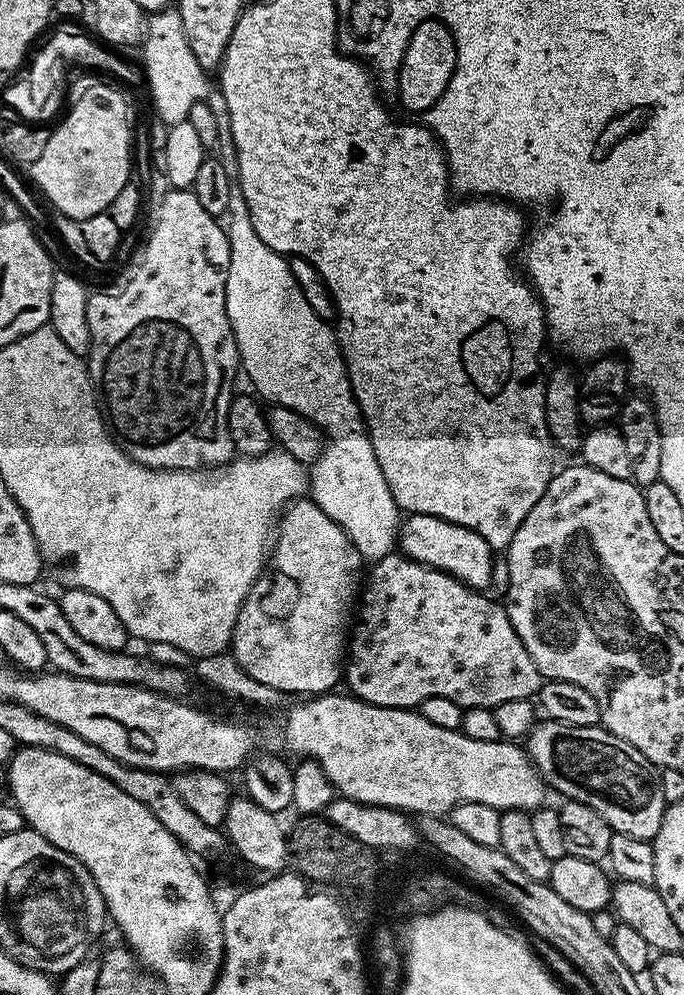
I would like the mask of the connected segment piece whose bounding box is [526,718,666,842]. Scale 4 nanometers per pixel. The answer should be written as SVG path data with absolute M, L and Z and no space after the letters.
M544 718L528 733L526 751L551 791L598 810L613 832L649 842L658 834L666 807L660 772L630 742L622 742L602 726L574 726Z

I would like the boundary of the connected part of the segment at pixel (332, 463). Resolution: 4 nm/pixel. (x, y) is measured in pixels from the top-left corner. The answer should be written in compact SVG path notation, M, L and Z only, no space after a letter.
M330 430L320 457L313 461L308 472L310 499L326 510L354 542L361 561L375 562L386 558L400 539L402 513L386 486L382 466L374 455L374 446L360 434L348 430Z

